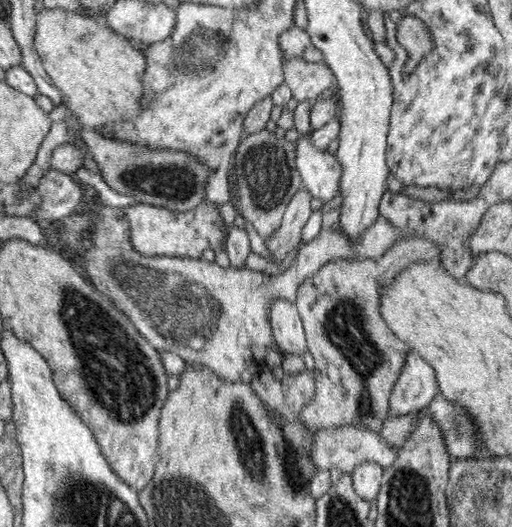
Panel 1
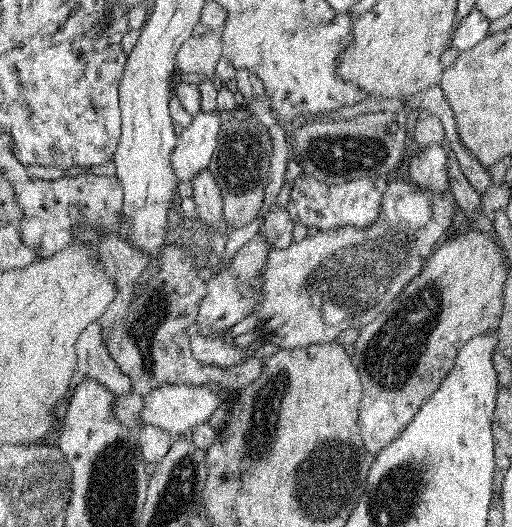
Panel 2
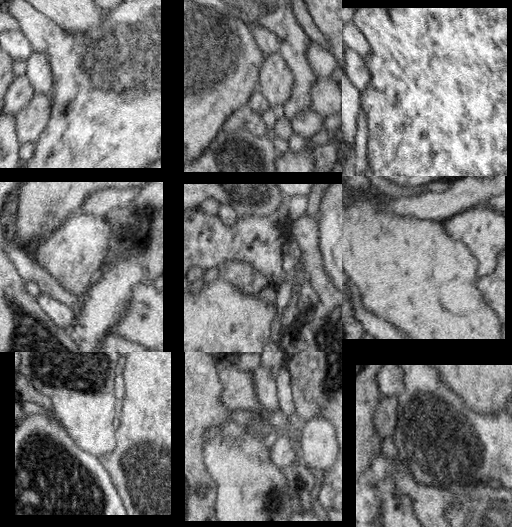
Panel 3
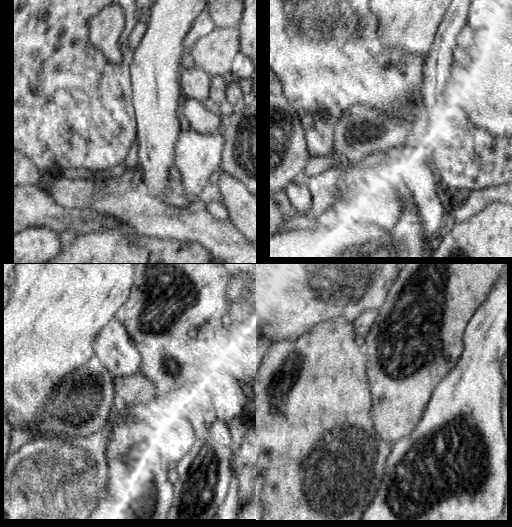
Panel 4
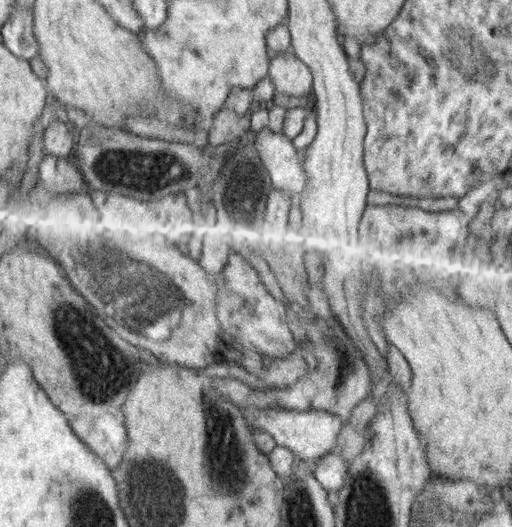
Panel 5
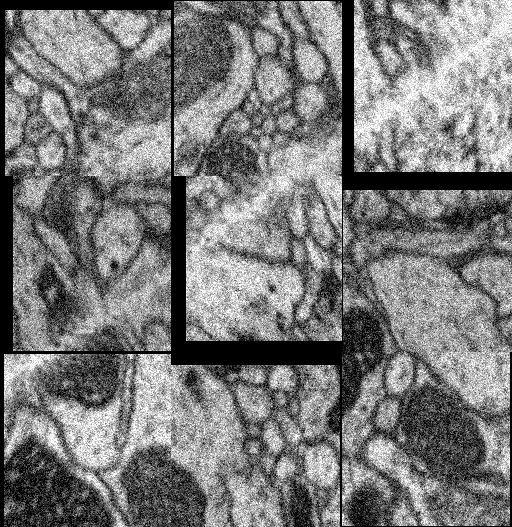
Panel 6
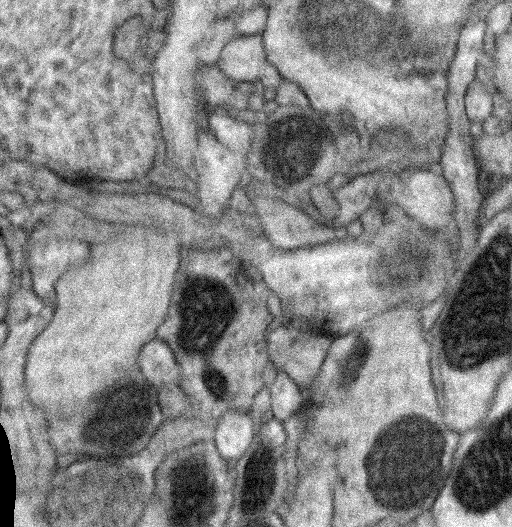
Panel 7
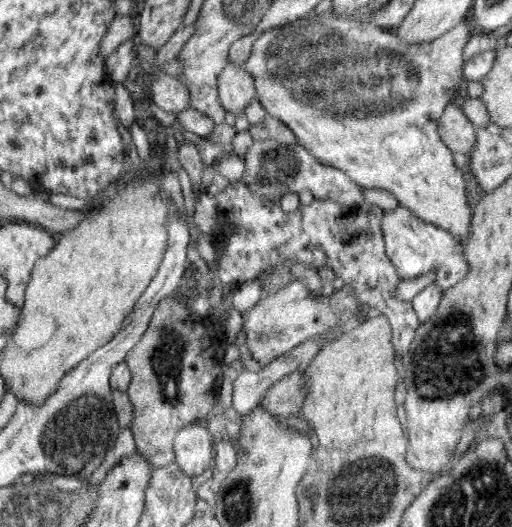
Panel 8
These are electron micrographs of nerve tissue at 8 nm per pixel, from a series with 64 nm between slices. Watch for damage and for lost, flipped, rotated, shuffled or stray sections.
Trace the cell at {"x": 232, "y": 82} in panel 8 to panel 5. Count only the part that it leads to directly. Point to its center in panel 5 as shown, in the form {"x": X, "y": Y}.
{"x": 289, "y": 75}

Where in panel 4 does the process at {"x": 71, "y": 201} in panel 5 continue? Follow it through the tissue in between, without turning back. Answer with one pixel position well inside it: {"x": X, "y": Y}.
{"x": 335, "y": 273}

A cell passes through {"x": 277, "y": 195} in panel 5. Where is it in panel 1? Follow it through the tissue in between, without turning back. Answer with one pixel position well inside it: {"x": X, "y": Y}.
{"x": 297, "y": 211}

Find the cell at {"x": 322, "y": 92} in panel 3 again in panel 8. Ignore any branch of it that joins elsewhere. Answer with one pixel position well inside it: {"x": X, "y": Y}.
{"x": 168, "y": 93}

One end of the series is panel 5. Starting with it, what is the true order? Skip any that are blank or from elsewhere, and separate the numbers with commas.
5, 2, 1, 4, 7, 6, 3, 8

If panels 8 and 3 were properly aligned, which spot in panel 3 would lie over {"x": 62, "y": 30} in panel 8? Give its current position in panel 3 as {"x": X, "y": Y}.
{"x": 412, "y": 38}

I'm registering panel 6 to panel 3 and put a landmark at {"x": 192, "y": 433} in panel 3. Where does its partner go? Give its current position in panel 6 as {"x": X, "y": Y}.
{"x": 203, "y": 445}

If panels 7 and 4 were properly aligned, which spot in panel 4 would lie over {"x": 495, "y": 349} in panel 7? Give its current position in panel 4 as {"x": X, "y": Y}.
{"x": 433, "y": 359}

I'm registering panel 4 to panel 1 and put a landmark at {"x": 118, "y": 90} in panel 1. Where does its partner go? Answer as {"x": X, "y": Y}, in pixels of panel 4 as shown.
{"x": 394, "y": 30}

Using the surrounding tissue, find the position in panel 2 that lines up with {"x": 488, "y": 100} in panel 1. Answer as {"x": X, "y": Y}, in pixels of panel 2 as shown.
{"x": 23, "y": 90}

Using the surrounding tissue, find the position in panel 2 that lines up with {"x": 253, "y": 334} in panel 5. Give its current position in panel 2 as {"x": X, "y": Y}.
{"x": 237, "y": 312}

